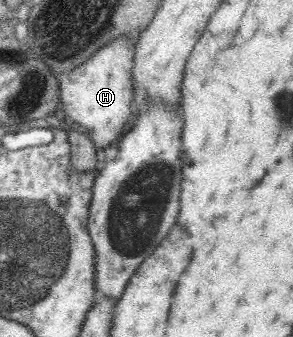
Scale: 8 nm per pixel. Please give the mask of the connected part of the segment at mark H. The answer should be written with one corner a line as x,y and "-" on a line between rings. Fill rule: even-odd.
127,36
116,39
93,59
57,77
60,99
68,119
87,128
98,148
107,149
111,141
129,126
127,119
135,101
135,49
136,45

